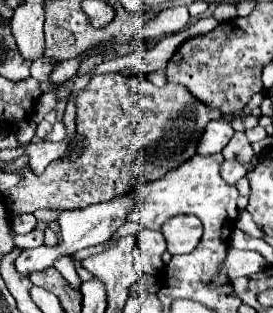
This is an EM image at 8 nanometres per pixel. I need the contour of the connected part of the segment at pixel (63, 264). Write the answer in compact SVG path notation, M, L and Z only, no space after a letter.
M61 255L57 261L55 261L55 269L71 283L71 287L79 287L81 285L81 279L75 271L75 265L73 265L73 259L69 255Z

